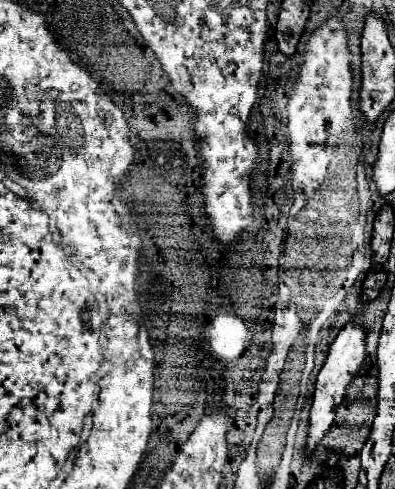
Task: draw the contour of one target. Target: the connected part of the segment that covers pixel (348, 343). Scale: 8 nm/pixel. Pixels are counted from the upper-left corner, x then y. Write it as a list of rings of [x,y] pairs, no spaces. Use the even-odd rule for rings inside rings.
[[[351,320],[335,338],[335,342],[329,348],[327,360],[323,364],[323,368],[317,374],[317,382],[315,382],[315,394],[313,394],[313,404],[311,404],[311,430],[309,430],[309,438],[307,438],[307,454],[311,454],[317,446],[317,442],[323,438],[323,434],[329,430],[329,426],[333,424],[335,412],[341,406],[349,384],[353,382],[353,378],[359,374],[359,368],[365,362],[365,338],[367,338],[367,328],[355,320]]]

